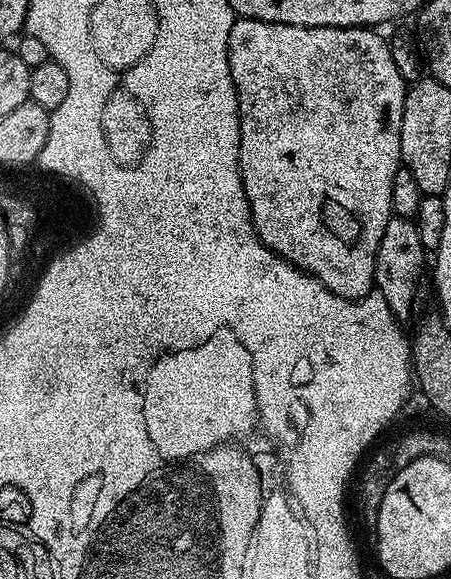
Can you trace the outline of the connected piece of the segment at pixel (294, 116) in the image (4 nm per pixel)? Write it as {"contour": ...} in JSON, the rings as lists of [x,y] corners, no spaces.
{"contour":[[[247,17],[235,20],[232,31],[230,32],[230,70],[232,71],[234,86],[238,92],[238,122],[240,123],[238,166],[242,172],[242,186],[244,187],[246,198],[250,204],[250,214],[254,220],[258,238],[260,238],[276,255],[280,255],[288,263],[292,263],[295,267],[302,270],[303,273],[309,273],[310,276],[316,278],[317,281],[324,283],[324,287],[328,287],[328,291],[332,291],[344,299],[352,299],[353,301],[360,299],[364,295],[368,295],[375,288],[374,264],[376,263],[376,251],[380,247],[380,239],[384,235],[384,227],[388,227],[388,223],[394,211],[392,207],[392,179],[396,179],[396,171],[402,165],[400,131],[402,130],[404,99],[406,98],[408,83],[402,78],[400,71],[396,71],[396,63],[392,63],[392,51],[390,50],[389,40],[387,40],[385,36],[382,38],[378,33],[381,32],[375,31],[370,27],[351,27],[348,29],[337,29],[336,27],[300,27],[299,25],[257,21],[256,19],[248,19]]]}

